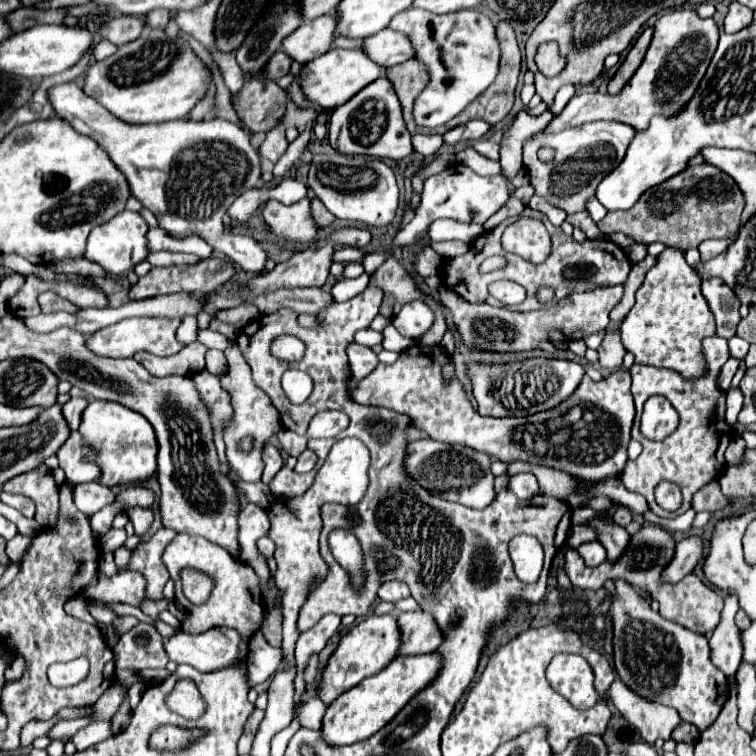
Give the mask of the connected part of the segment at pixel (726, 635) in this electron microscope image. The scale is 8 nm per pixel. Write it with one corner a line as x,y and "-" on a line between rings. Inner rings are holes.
726,595
726,605
722,611
722,621
710,635
710,649
712,649
712,663
724,671
726,677
734,675
738,663
742,659
742,645
740,645
740,629
734,623
734,615
738,613
740,605
734,595

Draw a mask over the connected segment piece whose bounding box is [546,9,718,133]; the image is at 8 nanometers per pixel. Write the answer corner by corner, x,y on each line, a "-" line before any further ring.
672,9
664,13
654,25
654,37
648,47
648,53
618,95
610,93
578,93
560,115
548,125
548,133
578,127
588,121
620,121
632,125
636,131
648,127
652,115
674,115
692,99
698,89
700,79
704,77
712,53
718,45
718,25
714,19
700,19
694,9

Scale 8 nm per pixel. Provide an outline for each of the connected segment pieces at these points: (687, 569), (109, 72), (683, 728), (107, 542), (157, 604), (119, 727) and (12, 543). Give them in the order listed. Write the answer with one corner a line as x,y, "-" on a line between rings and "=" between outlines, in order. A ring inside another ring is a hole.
694,535
694,537
686,537
678,543
676,547
676,555
672,559
672,563
664,569
662,579
670,581
670,583
678,583
680,579
684,579
688,573
692,573
692,569
704,559
704,539
=
146,29
136,41
120,45
108,59
90,65
82,89
118,119
142,125
182,119
206,97
210,83
210,67
192,51
184,37
168,37
162,29
=
682,723
674,733
672,733
674,741
682,741
682,743
698,743
700,741
700,731
696,731
696,725
690,723
=
111,528
109,532
100,540
101,549
104,553
114,552
124,544
124,541
126,541
126,539
127,534
125,529
=
146,599
144,607
142,607
142,611
146,615
150,615
150,617
158,617
158,613
162,609
168,609
168,601
152,601
152,599
=
128,699
120,705
120,709
118,709
118,713
110,719
110,723
112,723
112,731
114,733
120,733
120,731
124,731
126,727
128,727
128,721
130,721
130,715
132,715
132,709
130,709
130,705
128,705
=
16,535
14,539
10,539
10,541
6,544
6,554
14,563
18,563
20,559
22,559
22,555
24,555
24,551
26,551
26,547
30,545
30,541
32,541
32,537
24,537
24,535

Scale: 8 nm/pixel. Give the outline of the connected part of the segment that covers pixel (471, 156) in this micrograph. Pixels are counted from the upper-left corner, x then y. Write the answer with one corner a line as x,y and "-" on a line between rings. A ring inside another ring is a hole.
466,147
466,149
458,151
458,153
456,153
456,161
468,165
468,167
474,169
478,175
502,175
500,161
492,161
492,159
480,155
478,151
474,151
472,147

